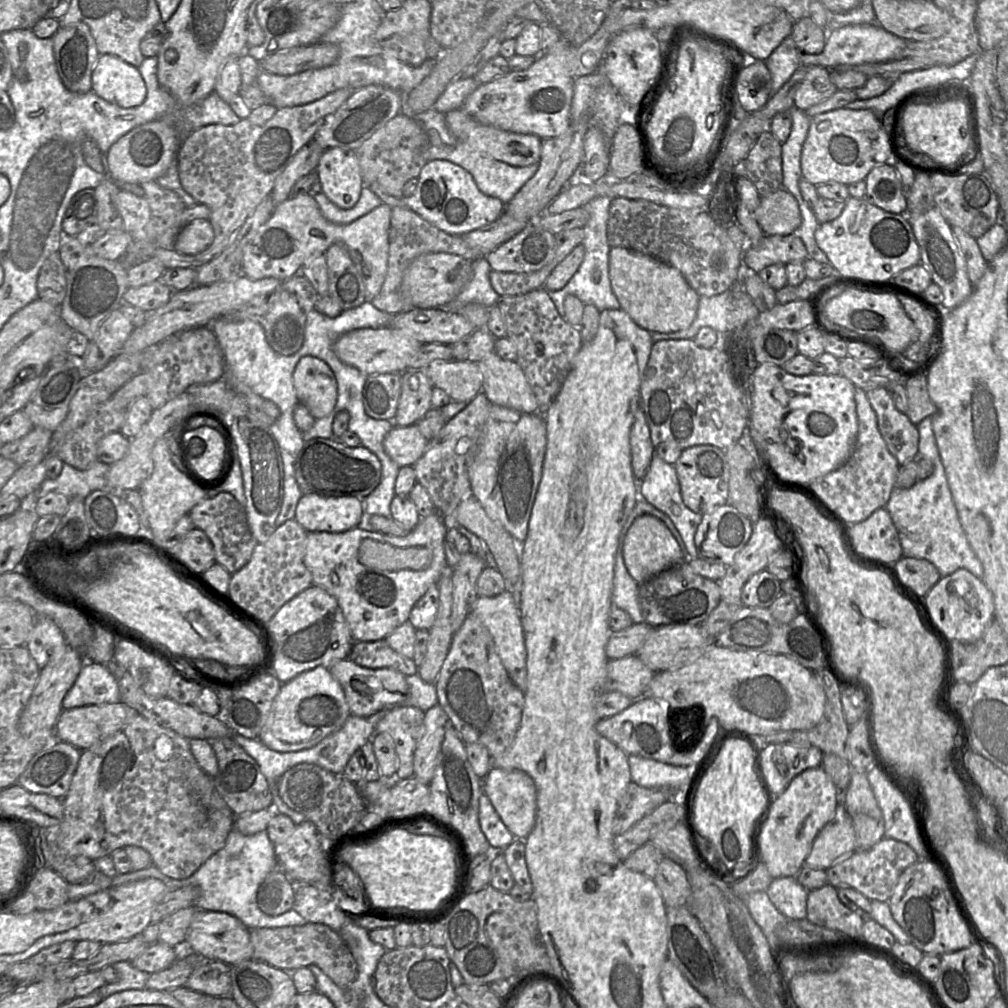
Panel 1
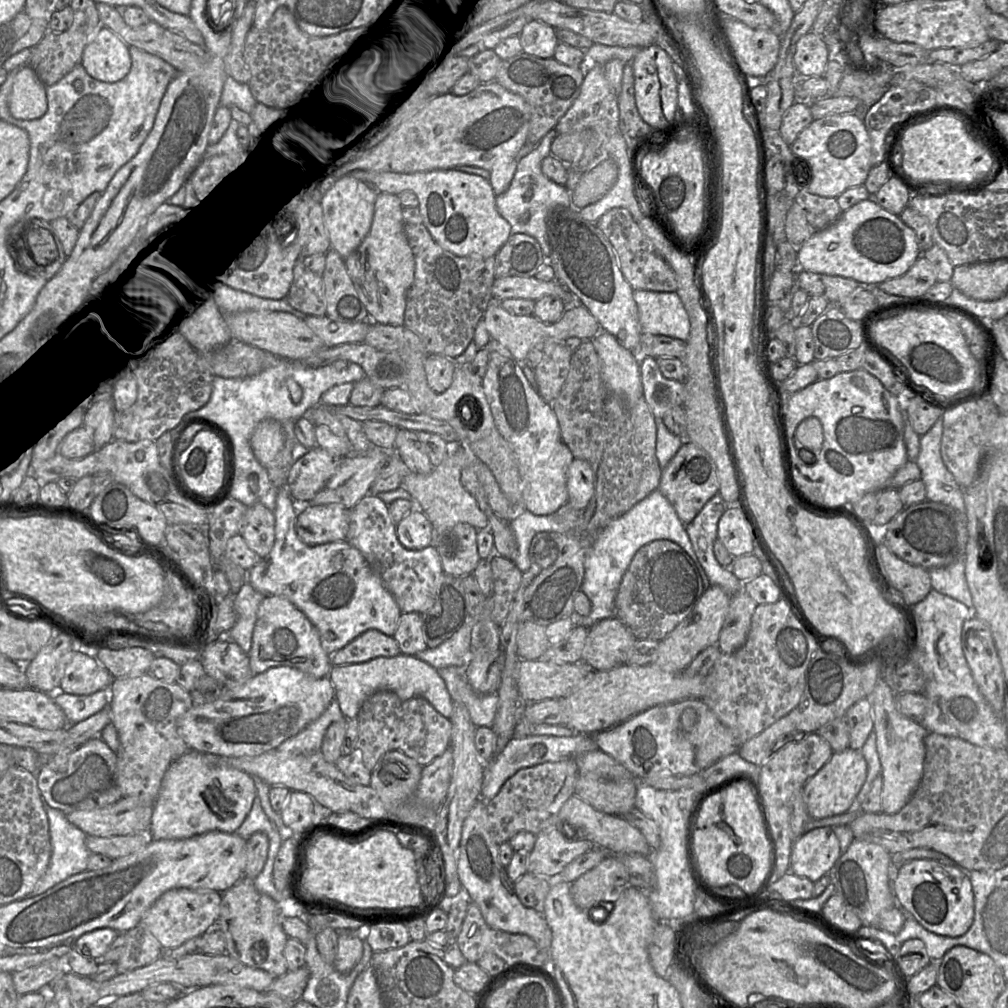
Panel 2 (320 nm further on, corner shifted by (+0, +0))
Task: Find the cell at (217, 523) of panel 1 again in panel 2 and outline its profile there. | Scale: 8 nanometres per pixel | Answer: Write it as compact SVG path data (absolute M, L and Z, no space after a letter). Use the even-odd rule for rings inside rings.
M261 503L248 507L241 520L241 532L247 546L260 558L265 558L275 542L274 512Z

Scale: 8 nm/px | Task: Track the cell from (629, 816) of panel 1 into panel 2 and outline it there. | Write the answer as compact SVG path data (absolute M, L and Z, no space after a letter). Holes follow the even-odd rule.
M553 825L536 835L534 848L528 854L527 871L544 877L560 875L567 864L594 846L589 840L564 836L560 825Z

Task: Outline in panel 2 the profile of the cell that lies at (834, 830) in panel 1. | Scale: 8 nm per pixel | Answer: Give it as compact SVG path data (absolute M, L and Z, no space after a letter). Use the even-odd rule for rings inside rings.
M814 828L795 839L790 872L816 882L832 870L840 856L840 844L833 828Z

